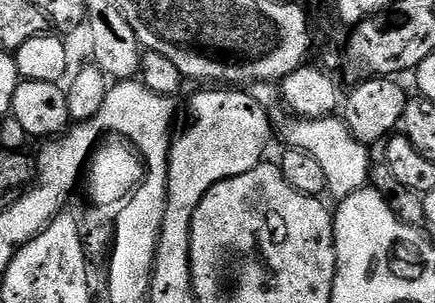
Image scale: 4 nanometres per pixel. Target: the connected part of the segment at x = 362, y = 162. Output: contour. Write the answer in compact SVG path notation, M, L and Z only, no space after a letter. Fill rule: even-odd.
M273 82L253 84L252 93L256 101L260 101L260 105L264 105L264 109L270 114L273 130L277 134L278 131L282 134L282 139L286 142L285 146L295 147L304 153L312 153L312 157L320 161L324 169L327 192L331 196L334 194L335 200L347 199L352 193L363 190L369 184L371 148L352 134L345 118L303 119L287 110L280 98L279 88Z

